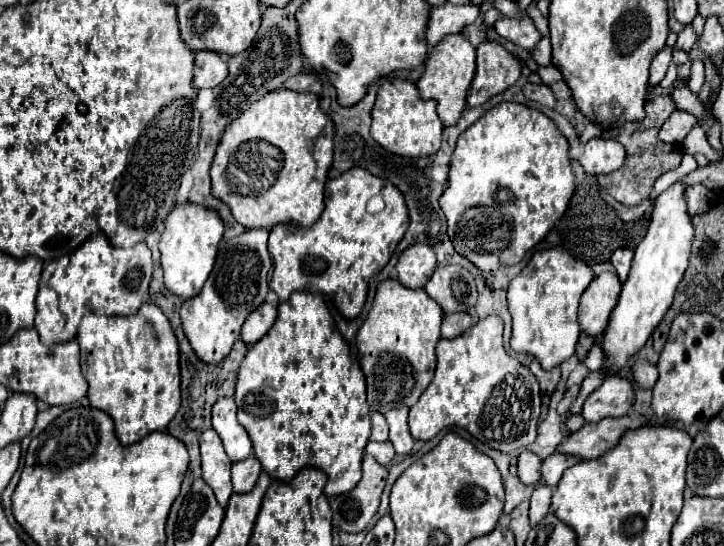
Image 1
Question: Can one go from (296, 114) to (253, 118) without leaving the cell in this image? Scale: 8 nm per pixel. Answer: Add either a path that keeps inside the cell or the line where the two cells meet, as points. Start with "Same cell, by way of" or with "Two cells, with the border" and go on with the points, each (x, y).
Same cell, by way of (256, 124)

